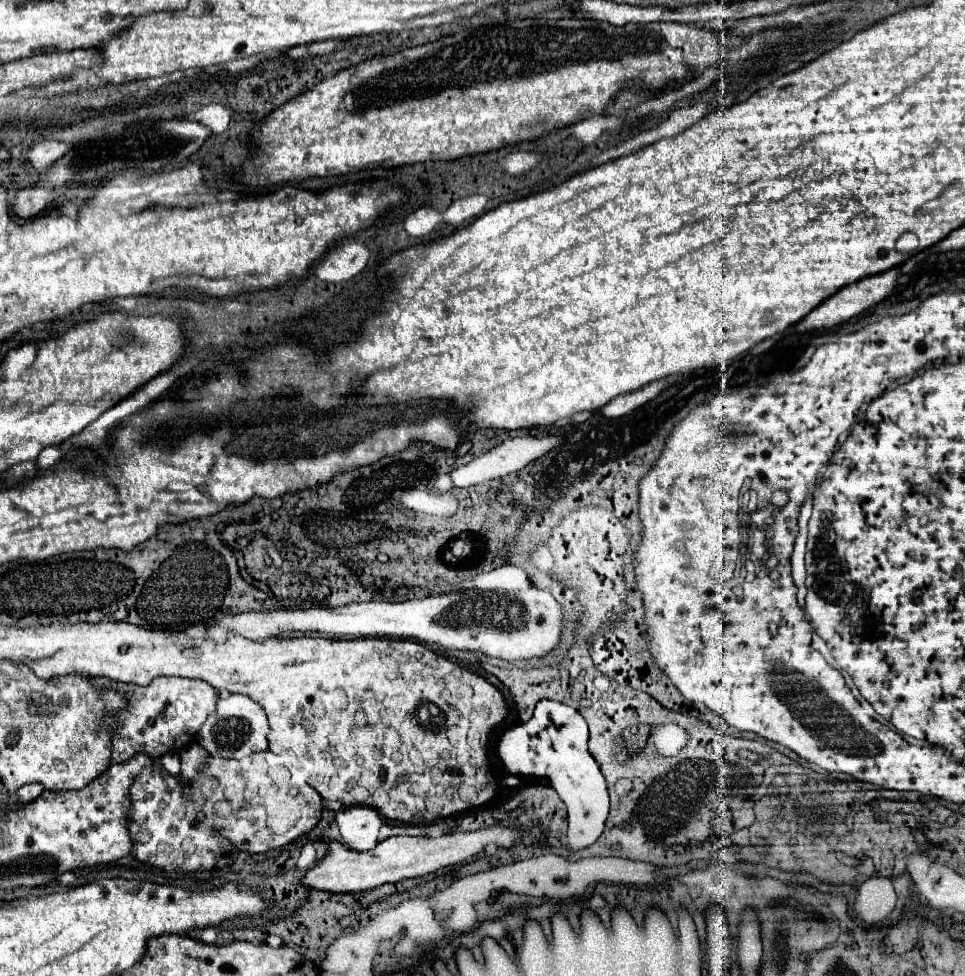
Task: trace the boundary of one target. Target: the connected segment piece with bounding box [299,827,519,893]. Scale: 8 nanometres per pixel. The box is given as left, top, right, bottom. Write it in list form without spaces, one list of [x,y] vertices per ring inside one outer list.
[[[489,827],[489,829],[469,831],[469,833],[449,833],[435,839],[433,837],[389,837],[383,843],[377,843],[377,847],[371,851],[353,851],[343,843],[339,843],[337,839],[325,839],[327,841],[325,857],[319,859],[311,869],[307,869],[299,879],[299,883],[309,889],[329,891],[329,893],[359,893],[359,891],[375,889],[383,883],[397,883],[407,877],[421,877],[449,865],[465,863],[473,855],[481,853],[489,843],[495,843],[497,847],[511,847],[513,841],[517,839],[519,839],[519,831],[509,827]]]

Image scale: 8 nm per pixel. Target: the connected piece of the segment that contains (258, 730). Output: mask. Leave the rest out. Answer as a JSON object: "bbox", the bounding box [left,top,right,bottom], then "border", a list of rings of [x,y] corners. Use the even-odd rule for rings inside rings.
{"bbox":[197,695,269,759],"border":[[[227,695],[225,699],[217,701],[215,713],[211,713],[197,731],[197,743],[211,755],[221,759],[241,759],[251,753],[259,753],[267,749],[267,733],[269,723],[265,711],[245,695]]]}

